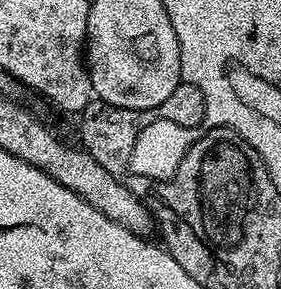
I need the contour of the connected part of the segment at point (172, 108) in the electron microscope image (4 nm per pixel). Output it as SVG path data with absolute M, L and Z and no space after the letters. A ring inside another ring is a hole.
M182 81L181 85L175 88L175 92L171 92L171 96L167 96L167 100L163 100L163 104L159 104L156 110L119 108L100 100L94 100L88 102L79 115L79 121L81 121L80 145L107 172L117 176L121 174L121 169L122 171L126 169L132 149L135 147L135 140L145 125L155 121L159 115L164 116L167 120L184 123L186 119L196 119L204 108L203 92L199 92L197 86L186 81ZM185 114L189 118L185 117Z

